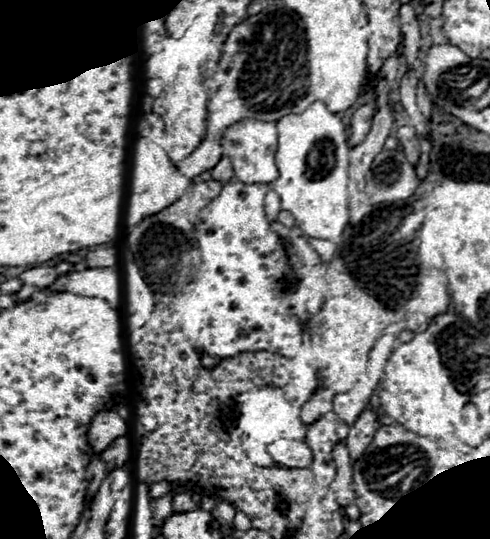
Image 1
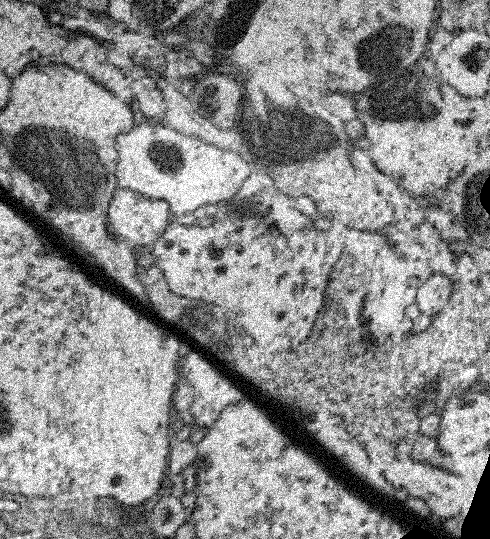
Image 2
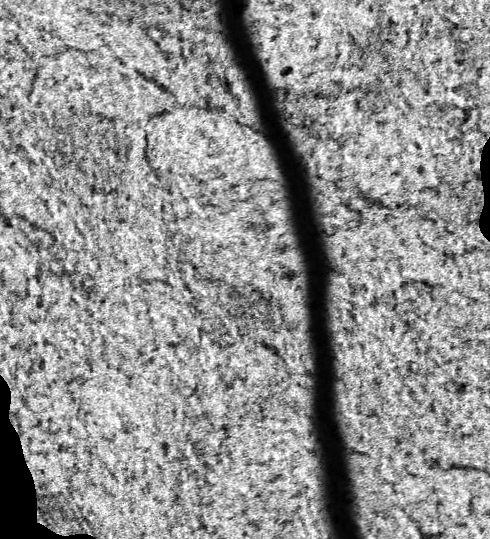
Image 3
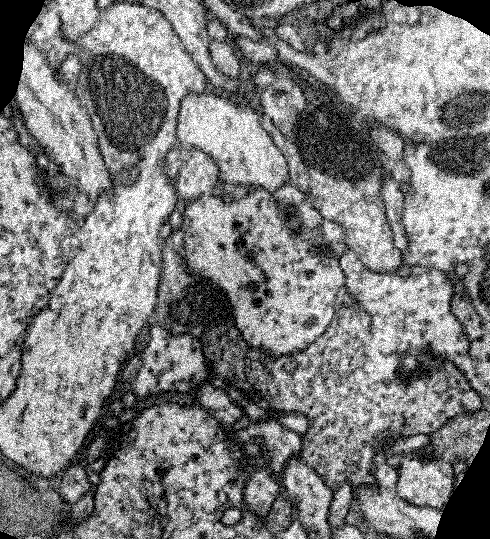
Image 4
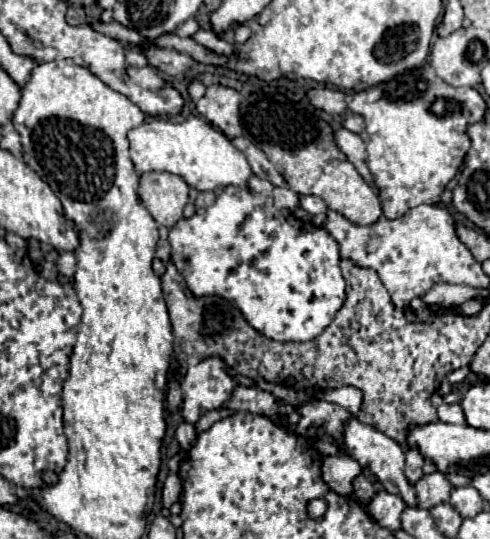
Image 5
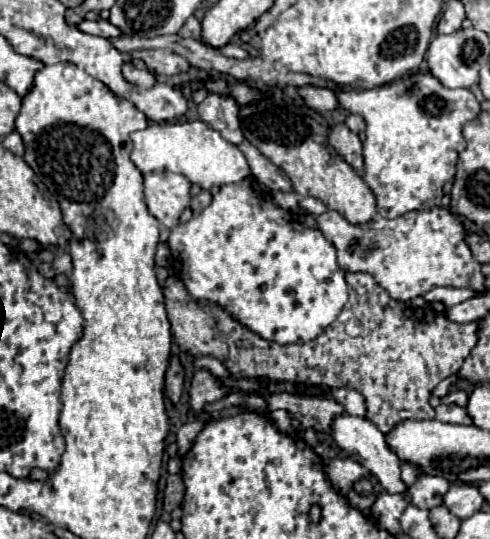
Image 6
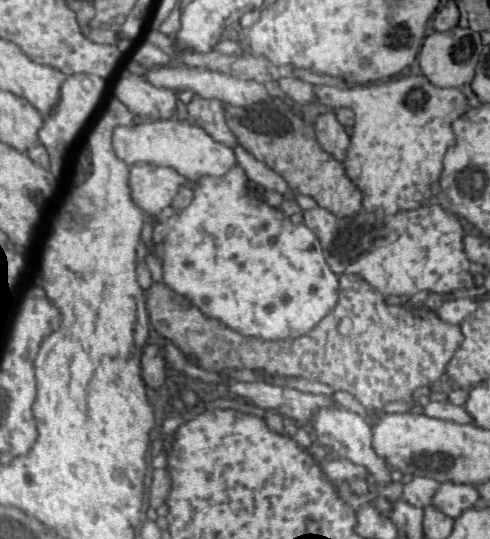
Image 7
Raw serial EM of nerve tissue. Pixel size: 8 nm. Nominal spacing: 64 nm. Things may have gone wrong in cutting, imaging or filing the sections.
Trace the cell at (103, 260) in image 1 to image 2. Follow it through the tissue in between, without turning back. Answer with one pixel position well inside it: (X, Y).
(184, 395)

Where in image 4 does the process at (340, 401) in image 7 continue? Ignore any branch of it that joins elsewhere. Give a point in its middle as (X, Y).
(298, 422)

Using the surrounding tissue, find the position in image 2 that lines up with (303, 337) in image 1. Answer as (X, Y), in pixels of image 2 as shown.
(331, 230)

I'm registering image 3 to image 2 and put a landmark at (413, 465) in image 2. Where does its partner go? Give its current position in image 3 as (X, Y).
(403, 449)

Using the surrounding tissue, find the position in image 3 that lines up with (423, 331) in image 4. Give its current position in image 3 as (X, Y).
(402, 272)

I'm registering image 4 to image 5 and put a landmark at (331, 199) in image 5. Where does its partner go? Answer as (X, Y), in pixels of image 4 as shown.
(350, 234)

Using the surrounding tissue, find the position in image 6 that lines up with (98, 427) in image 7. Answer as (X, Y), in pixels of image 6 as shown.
(118, 436)

